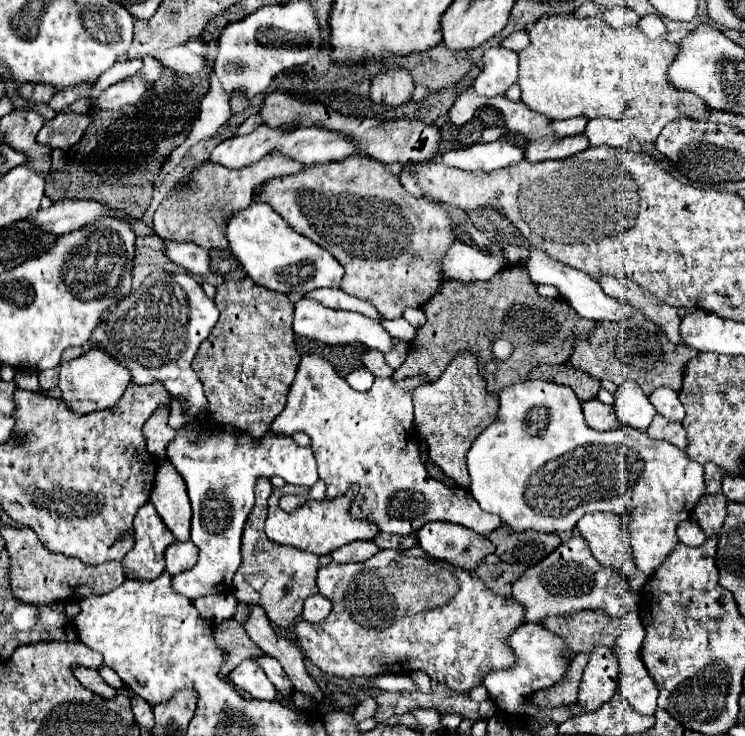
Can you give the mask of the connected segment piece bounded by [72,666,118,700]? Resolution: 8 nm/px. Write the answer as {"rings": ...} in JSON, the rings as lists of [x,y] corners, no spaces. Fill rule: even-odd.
{"rings":[[[74,666],[72,672],[74,672],[74,676],[80,680],[82,686],[86,686],[88,690],[92,690],[94,694],[98,694],[98,696],[102,696],[102,698],[106,698],[106,700],[114,698],[116,692],[118,692],[114,686],[110,686],[110,684],[106,684],[106,682],[102,680],[102,676],[98,674],[98,670],[84,668],[84,666]]]}

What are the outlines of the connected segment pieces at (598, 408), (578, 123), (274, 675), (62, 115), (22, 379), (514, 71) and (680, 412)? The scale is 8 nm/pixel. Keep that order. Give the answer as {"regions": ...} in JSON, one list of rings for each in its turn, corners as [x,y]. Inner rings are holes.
{"regions":[[[[596,398],[582,402],[582,408],[584,408],[584,418],[588,426],[594,430],[614,430],[620,426],[620,420],[616,418],[614,408]]],[[[570,118],[562,122],[554,122],[554,132],[556,136],[574,136],[574,134],[582,134],[586,124],[588,118]]],[[[264,654],[264,656],[256,656],[254,662],[266,672],[266,676],[272,680],[272,684],[274,684],[280,692],[292,692],[292,690],[294,690],[294,686],[290,684],[290,678],[286,676],[286,672],[282,670],[282,666],[280,666],[280,662],[278,662],[276,658]]],[[[58,112],[52,120],[44,122],[42,130],[36,136],[36,142],[44,144],[44,146],[50,146],[50,148],[68,150],[82,138],[88,124],[90,124],[88,114]]],[[[18,370],[16,376],[14,376],[14,382],[24,388],[24,390],[38,390],[38,378],[36,378],[36,372],[22,372]]],[[[502,46],[484,52],[484,68],[474,80],[474,90],[480,96],[492,98],[504,94],[518,80],[518,54]]],[[[666,386],[658,388],[656,392],[652,392],[652,404],[654,408],[672,420],[682,420],[684,418],[684,406],[678,400],[678,394]]]]}

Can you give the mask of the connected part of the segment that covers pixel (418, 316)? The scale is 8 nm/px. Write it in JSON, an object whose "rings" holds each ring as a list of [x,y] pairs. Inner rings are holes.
{"rings":[[[410,308],[410,310],[404,312],[404,320],[408,320],[414,328],[420,328],[426,322],[426,316],[420,308]]]}

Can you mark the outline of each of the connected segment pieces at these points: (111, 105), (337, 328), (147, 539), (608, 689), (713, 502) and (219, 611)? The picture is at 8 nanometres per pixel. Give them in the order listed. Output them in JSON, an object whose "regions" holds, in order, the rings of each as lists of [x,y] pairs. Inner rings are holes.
{"regions":[[[[130,76],[130,80],[122,80],[114,86],[110,86],[92,106],[96,108],[106,108],[106,110],[118,110],[126,104],[136,104],[146,92],[148,84],[140,76]]],[[[348,310],[332,312],[332,316],[320,316],[320,320],[294,320],[294,332],[302,338],[318,340],[324,344],[358,342],[384,354],[392,348],[392,336],[382,328],[380,322]]],[[[146,502],[136,518],[136,546],[122,560],[126,580],[154,580],[166,570],[164,552],[176,542],[174,534],[162,524],[152,502]]],[[[596,646],[592,650],[578,690],[578,702],[586,710],[598,710],[612,698],[617,688],[618,667],[612,648]]],[[[716,492],[712,496],[704,496],[698,502],[698,508],[694,508],[694,520],[698,520],[700,528],[708,536],[720,532],[722,522],[726,518],[726,506],[728,506],[728,500],[724,492]]],[[[224,592],[224,594],[212,594],[212,596],[202,596],[198,600],[194,600],[194,606],[198,608],[198,612],[212,620],[214,624],[224,622],[226,618],[232,618],[234,608],[236,608],[236,596],[232,592]]]]}

